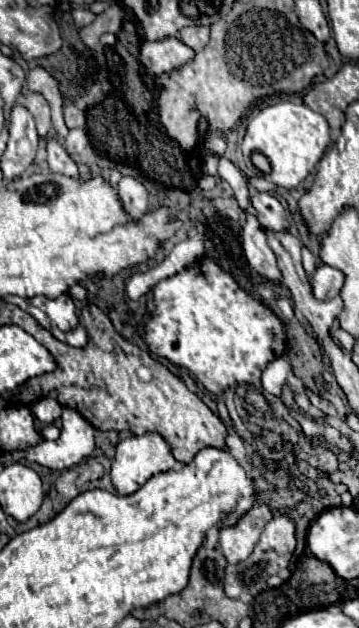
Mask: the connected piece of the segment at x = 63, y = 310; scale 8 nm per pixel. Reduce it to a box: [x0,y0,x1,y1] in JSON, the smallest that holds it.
[31,295,79,331]

